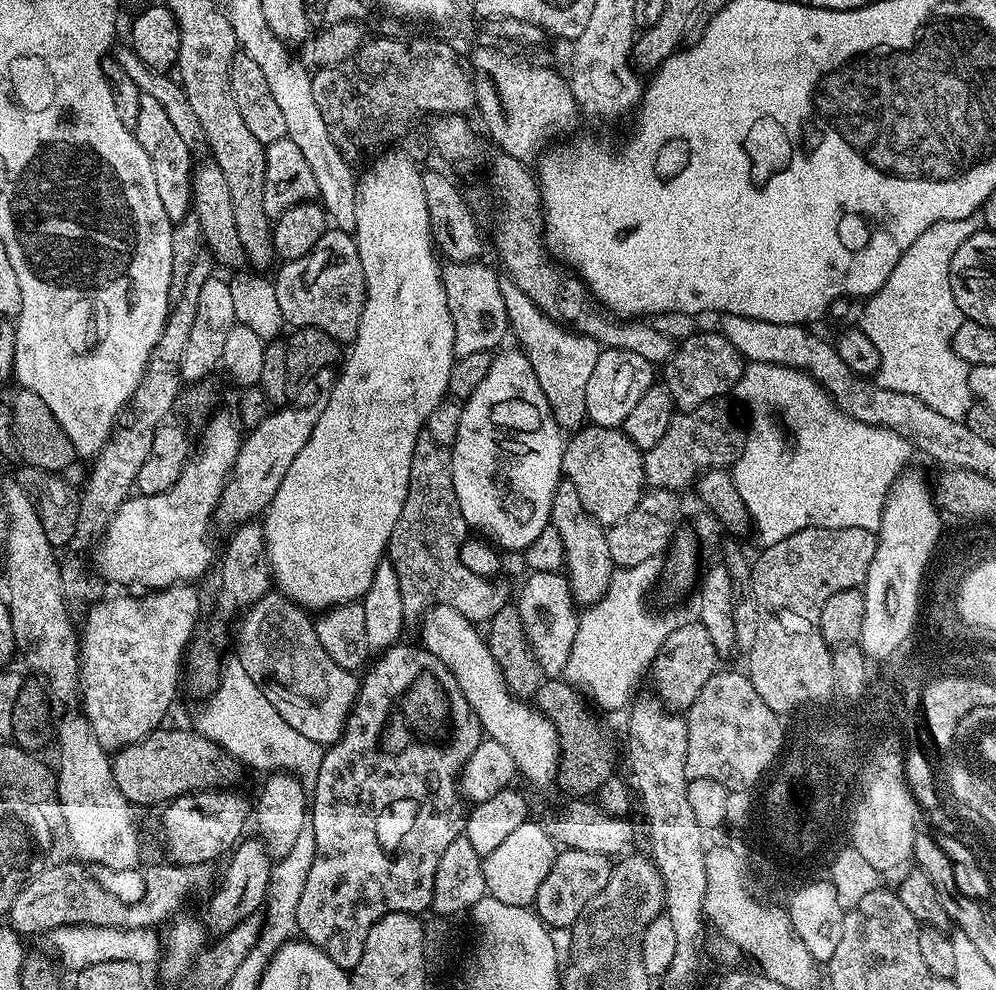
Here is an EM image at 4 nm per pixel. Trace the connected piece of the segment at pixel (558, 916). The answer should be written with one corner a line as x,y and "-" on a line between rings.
564,848
557,851
554,866
550,866
550,874
546,874
542,886
538,886
534,911
549,929
571,928
594,896
602,890
608,880
610,871
609,857
593,854
590,850
574,850

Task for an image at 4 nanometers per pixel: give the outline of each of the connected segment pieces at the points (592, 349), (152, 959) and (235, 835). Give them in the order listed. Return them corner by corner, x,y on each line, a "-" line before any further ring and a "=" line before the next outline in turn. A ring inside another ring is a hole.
501,279
500,289
508,311
508,327
514,333
525,358
530,362
540,383
543,403
552,411
556,424
571,434
585,427
588,420
586,410
586,382
602,351
600,343
594,338
573,332
559,320
552,320
513,280
=
67,924
61,928
53,928
51,932
47,933
46,940
48,940
48,948
65,964
68,968
73,968
73,973
78,974
84,968
94,966
98,962
134,962
141,966
149,966
148,964
155,965
162,956
162,936
156,928
119,928
118,926
90,926
89,924
=
205,790
191,792
189,796
180,796
168,801
163,809
164,817
160,820
160,832
164,835
164,848
168,851
167,859
177,865
212,864
216,859
227,857
245,835
244,827
250,824
250,802
236,790

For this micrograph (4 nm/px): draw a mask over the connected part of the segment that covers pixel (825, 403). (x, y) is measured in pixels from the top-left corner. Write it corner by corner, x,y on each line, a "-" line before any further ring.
749,363
745,367
742,378
736,383
734,396
737,396
748,407
748,420
746,416
747,428
744,449
736,463
731,465
730,473
734,486
738,486
738,494
742,494
742,502
746,502
751,527
754,532
756,528
756,536
761,540
761,545
767,546
774,542
782,542
782,538
786,538
803,528
857,528
873,534
879,533
882,514
884,513
884,503
892,492
893,484
900,479
904,470
902,468
904,466
904,447
906,447
906,444
901,436
889,428
879,428
848,416
833,402
826,389
814,377
798,368
787,368
781,364

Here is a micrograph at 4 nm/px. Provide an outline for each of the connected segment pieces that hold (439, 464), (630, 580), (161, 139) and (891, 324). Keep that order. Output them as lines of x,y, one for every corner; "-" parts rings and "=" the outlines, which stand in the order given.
421,434
416,440
414,454
410,462
410,482
406,490
406,502
402,506
402,514
398,514
398,522
388,539
387,559
398,570
398,586
402,586
402,606
405,617
423,617
429,608
438,604
454,606
467,620
473,622
491,621
492,615
503,608
506,597
492,585
493,581
486,576
472,572
462,562
460,548
469,539
470,529
466,518
462,518
462,510
458,506
458,496
454,494
454,478
452,477
452,450
449,445
439,444
433,436
=
659,559
638,562
638,566
629,568
616,568
604,597
580,612
574,650
570,650
570,662
566,662
563,679
582,686
593,703
601,704
608,712
627,709
631,705
640,675
643,672
645,675
662,642
678,627
674,613
663,616
660,612
651,612
644,601
659,576
661,579
=
141,96
138,106
138,122
135,129
136,141
146,150
146,158
150,158
150,170
154,170
154,182
158,185
158,199
166,209
166,218
174,222
189,215
192,206
192,170
194,167
194,154
182,142
166,110
162,110
154,98
=
969,218
943,220
930,226
926,234
918,234
914,246
910,246
910,250
906,250
906,254
898,258
898,266
890,270
888,281
873,296
863,301
864,313
858,325
868,335
870,342
878,346
880,355
878,382
882,387
910,394
926,402
926,406
938,410
938,414
944,415
945,418
962,421
974,403
974,397
968,377
970,366
958,356
952,345
952,339
958,334
958,326
964,323
965,318
958,310
958,302
954,302
950,286
950,262
954,258
954,250
958,250
958,246
962,246
962,242
966,242
966,238
970,238
977,231
977,221

